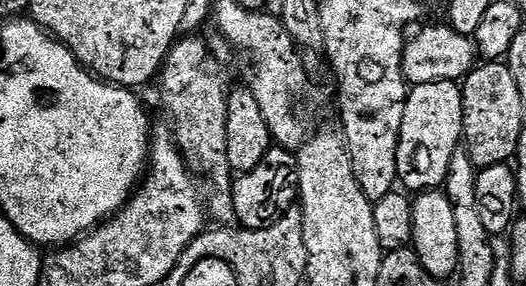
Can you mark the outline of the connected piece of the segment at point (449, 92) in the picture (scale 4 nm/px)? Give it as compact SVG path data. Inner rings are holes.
M434 81L409 90L404 106L398 141L396 177L412 193L423 193L444 186L450 169L450 157L464 138L464 92L455 82ZM412 190L412 191L411 191Z

